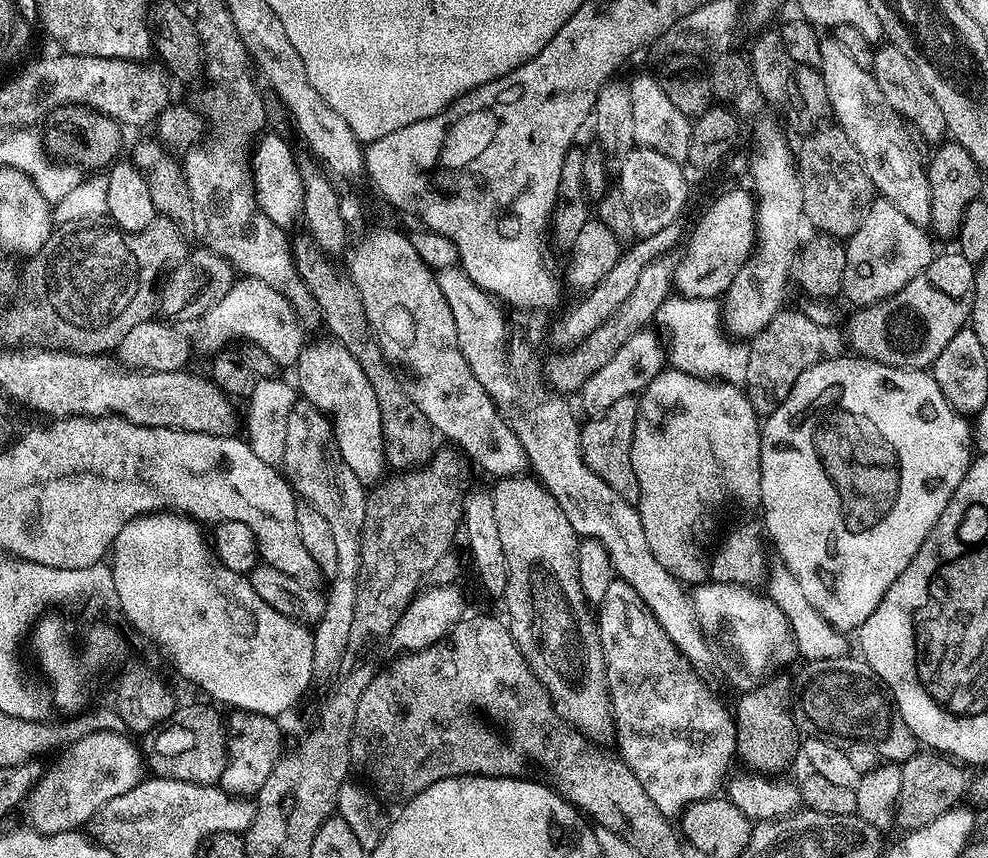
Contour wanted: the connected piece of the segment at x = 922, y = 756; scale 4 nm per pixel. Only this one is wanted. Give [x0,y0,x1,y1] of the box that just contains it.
[895,752,970,832]

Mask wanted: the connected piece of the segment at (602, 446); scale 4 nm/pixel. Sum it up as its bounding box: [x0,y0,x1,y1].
[580,396,640,505]

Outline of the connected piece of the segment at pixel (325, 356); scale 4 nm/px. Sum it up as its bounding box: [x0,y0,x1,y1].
[294,338,386,486]

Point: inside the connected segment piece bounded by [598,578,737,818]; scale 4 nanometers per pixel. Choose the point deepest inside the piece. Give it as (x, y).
(678, 741)

